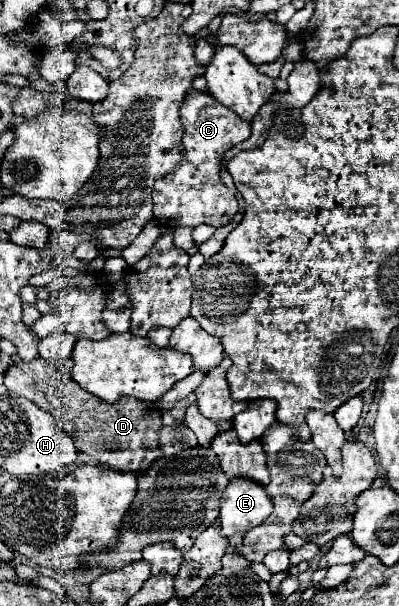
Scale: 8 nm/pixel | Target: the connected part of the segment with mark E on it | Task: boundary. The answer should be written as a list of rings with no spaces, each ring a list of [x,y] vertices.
[[[235,477],[231,479],[231,483],[227,485],[227,489],[221,495],[221,515],[219,515],[219,523],[221,523],[221,535],[223,537],[233,537],[235,533],[247,533],[251,527],[257,527],[259,523],[263,523],[263,519],[267,519],[273,511],[273,503],[265,493],[265,487],[261,487],[259,483],[251,481],[251,479],[243,479],[243,477]]]

